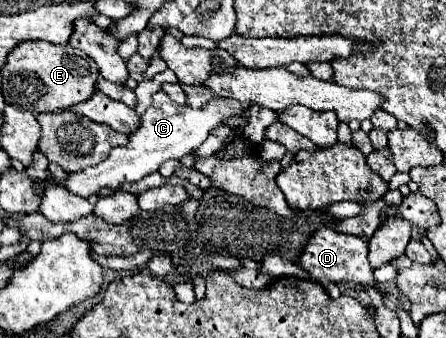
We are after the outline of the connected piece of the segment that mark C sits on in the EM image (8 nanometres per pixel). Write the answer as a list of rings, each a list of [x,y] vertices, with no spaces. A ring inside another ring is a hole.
[[[161,90],[153,96],[151,108],[141,116],[141,126],[137,132],[129,136],[129,142],[125,146],[113,148],[107,160],[103,160],[99,166],[69,174],[65,188],[69,188],[73,194],[81,198],[91,198],[91,196],[97,196],[97,192],[105,186],[119,188],[123,182],[137,182],[143,176],[159,170],[159,166],[165,160],[183,158],[191,154],[195,148],[199,148],[207,140],[211,130],[215,130],[217,126],[223,126],[233,116],[239,116],[239,118],[247,116],[247,108],[249,106],[241,106],[241,102],[237,102],[235,98],[215,96],[203,108],[193,110],[189,106],[179,106]]]

